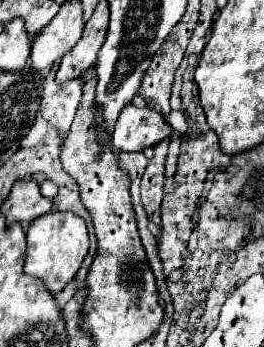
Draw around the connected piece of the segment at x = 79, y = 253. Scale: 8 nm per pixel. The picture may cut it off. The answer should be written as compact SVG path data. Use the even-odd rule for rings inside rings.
M50 211L48 215L34 219L26 231L26 239L28 239L28 251L26 251L24 271L28 275L40 277L48 287L48 291L52 291L54 295L60 293L64 285L74 279L90 247L84 219L74 213L62 213L62 211Z

